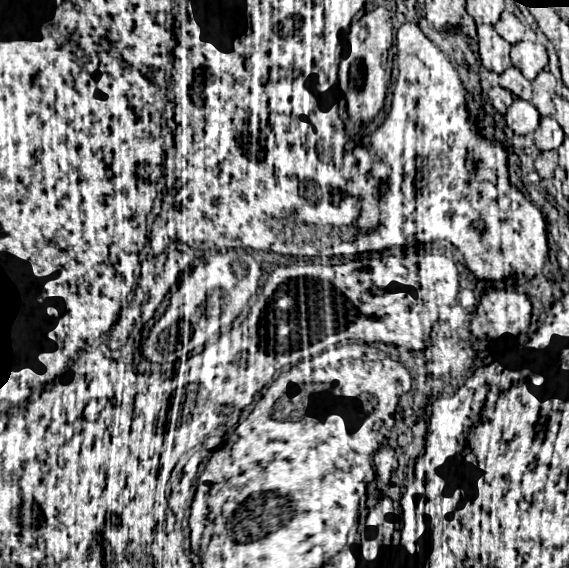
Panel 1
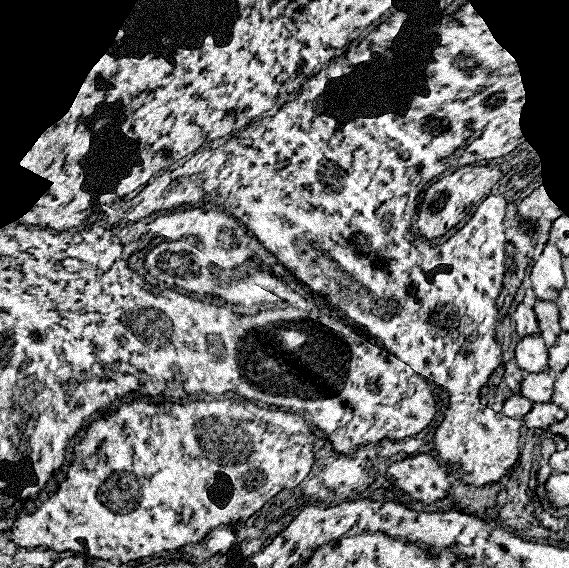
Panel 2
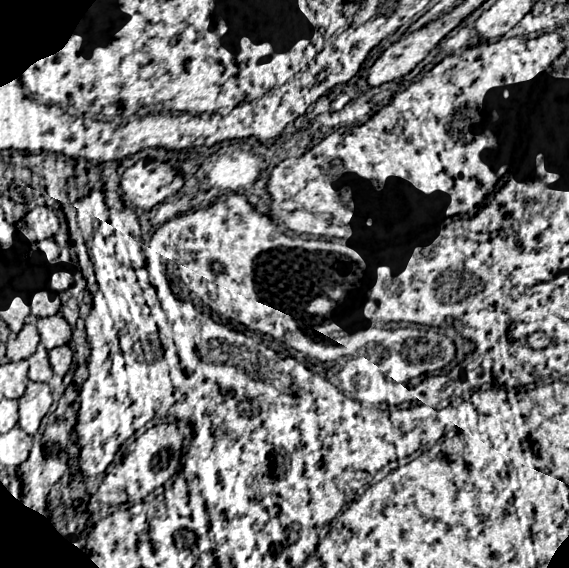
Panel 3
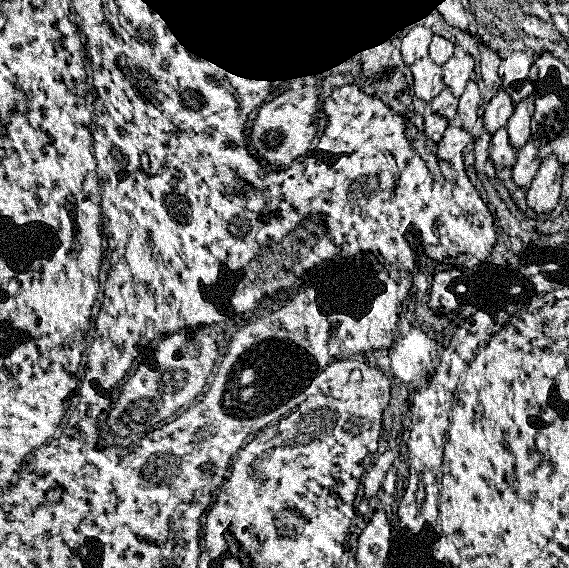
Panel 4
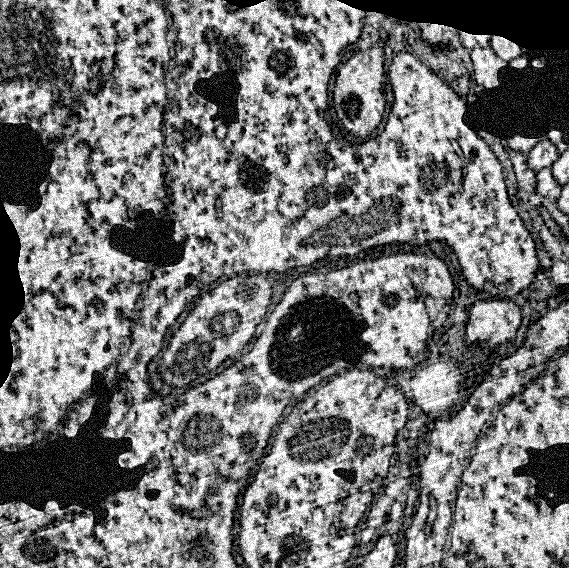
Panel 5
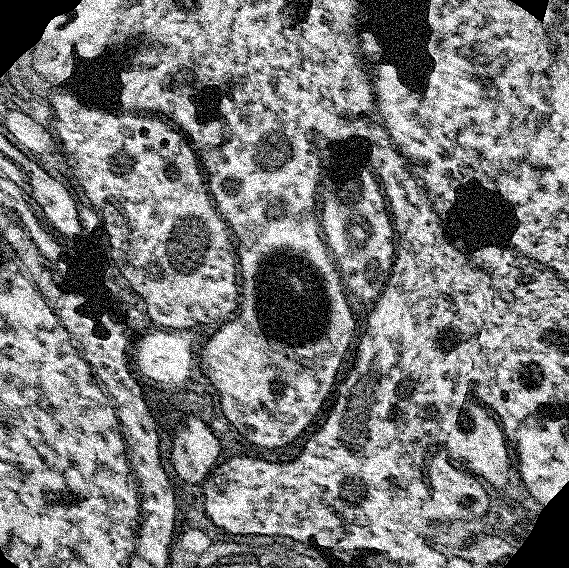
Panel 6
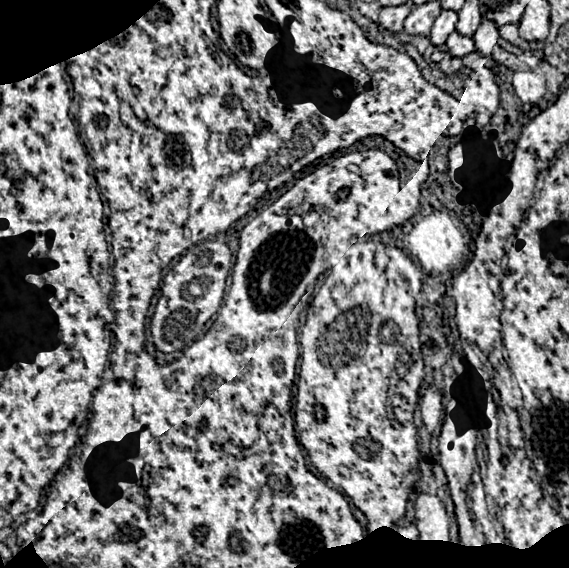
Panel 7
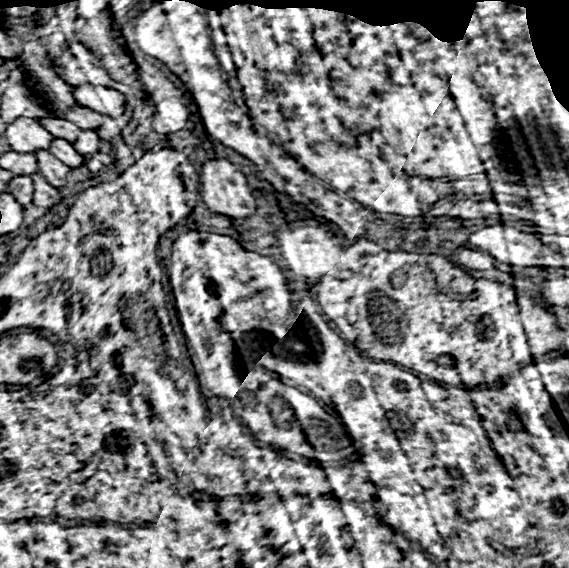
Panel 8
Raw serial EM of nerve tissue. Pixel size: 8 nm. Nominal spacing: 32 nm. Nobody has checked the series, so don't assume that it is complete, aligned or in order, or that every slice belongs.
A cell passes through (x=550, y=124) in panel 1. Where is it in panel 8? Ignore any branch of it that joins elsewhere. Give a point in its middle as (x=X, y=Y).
(x=63, y=149)

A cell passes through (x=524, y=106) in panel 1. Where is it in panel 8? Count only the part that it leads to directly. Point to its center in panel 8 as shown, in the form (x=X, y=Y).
(x=52, y=169)

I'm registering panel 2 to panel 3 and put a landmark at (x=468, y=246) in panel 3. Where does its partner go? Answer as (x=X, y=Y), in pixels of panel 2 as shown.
(x=140, y=364)

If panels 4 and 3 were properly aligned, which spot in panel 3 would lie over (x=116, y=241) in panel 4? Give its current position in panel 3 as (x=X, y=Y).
(x=349, y=482)

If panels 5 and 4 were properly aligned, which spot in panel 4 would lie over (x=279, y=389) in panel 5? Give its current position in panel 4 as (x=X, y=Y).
(x=237, y=426)

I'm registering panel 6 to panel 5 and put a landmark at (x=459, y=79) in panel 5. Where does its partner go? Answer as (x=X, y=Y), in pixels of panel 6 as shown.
(x=431, y=530)

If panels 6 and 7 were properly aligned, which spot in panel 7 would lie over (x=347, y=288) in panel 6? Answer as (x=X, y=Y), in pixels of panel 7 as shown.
(x=230, y=259)

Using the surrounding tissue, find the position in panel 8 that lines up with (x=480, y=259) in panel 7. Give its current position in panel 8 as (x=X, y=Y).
(x=336, y=217)

